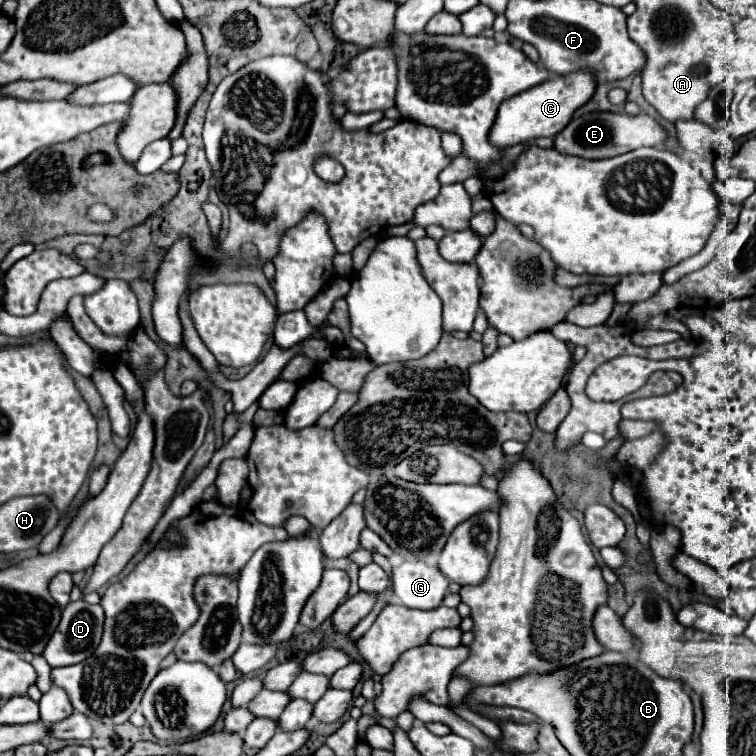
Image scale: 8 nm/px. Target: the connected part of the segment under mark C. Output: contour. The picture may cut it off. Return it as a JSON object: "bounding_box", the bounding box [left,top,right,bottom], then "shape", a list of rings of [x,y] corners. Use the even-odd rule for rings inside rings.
{"bounding_box":[488,72,596,148],"shape":[[[572,72],[572,74],[556,76],[556,78],[546,80],[544,84],[524,90],[522,94],[516,94],[500,104],[498,116],[492,124],[488,140],[496,148],[506,148],[514,144],[532,142],[540,136],[554,138],[560,130],[568,126],[574,110],[578,110],[592,98],[594,90],[596,90],[596,82],[588,72]]]}

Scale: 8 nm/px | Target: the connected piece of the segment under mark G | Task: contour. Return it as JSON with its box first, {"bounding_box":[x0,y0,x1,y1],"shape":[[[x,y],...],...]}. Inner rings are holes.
{"bounding_box":[392,560,450,610],"shape":[[[404,560],[392,568],[394,596],[400,604],[418,610],[438,608],[446,596],[450,580],[438,566],[430,566],[422,560]]]}

